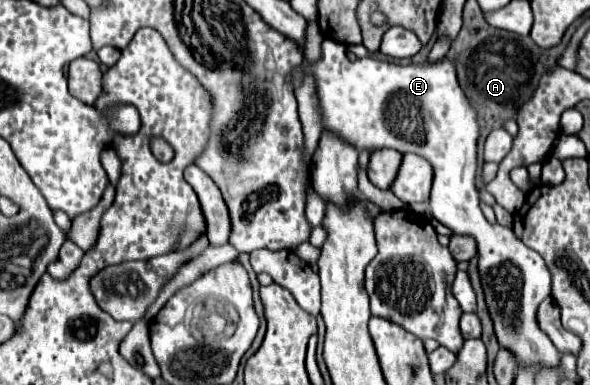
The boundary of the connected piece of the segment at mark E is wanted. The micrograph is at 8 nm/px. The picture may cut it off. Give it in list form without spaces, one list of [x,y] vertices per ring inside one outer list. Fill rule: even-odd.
[[[323,39],[321,43],[321,57],[319,61],[303,63],[293,67],[291,71],[291,87],[293,91],[303,85],[305,77],[313,77],[315,89],[317,89],[317,99],[319,99],[319,115],[321,115],[321,125],[323,131],[333,133],[335,137],[341,137],[345,143],[353,145],[355,149],[367,149],[377,151],[377,149],[395,149],[399,153],[417,153],[425,157],[435,169],[437,169],[437,189],[431,189],[431,203],[429,211],[431,215],[449,227],[457,235],[473,235],[479,247],[479,271],[481,271],[481,281],[487,297],[487,305],[495,323],[495,335],[501,347],[507,347],[515,353],[517,361],[523,363],[533,363],[543,367],[551,367],[559,363],[559,353],[555,345],[551,345],[551,339],[539,329],[537,323],[537,307],[541,305],[543,299],[549,297],[551,293],[551,275],[545,265],[545,261],[523,245],[513,229],[501,227],[501,225],[491,225],[485,221],[483,211],[479,207],[479,191],[477,191],[477,141],[479,141],[479,123],[477,123],[477,113],[475,107],[467,101],[467,95],[463,93],[457,73],[455,73],[455,63],[449,57],[443,57],[437,63],[423,63],[423,65],[397,65],[373,57],[365,59],[347,59],[347,49],[343,43],[337,43],[333,39]]]

